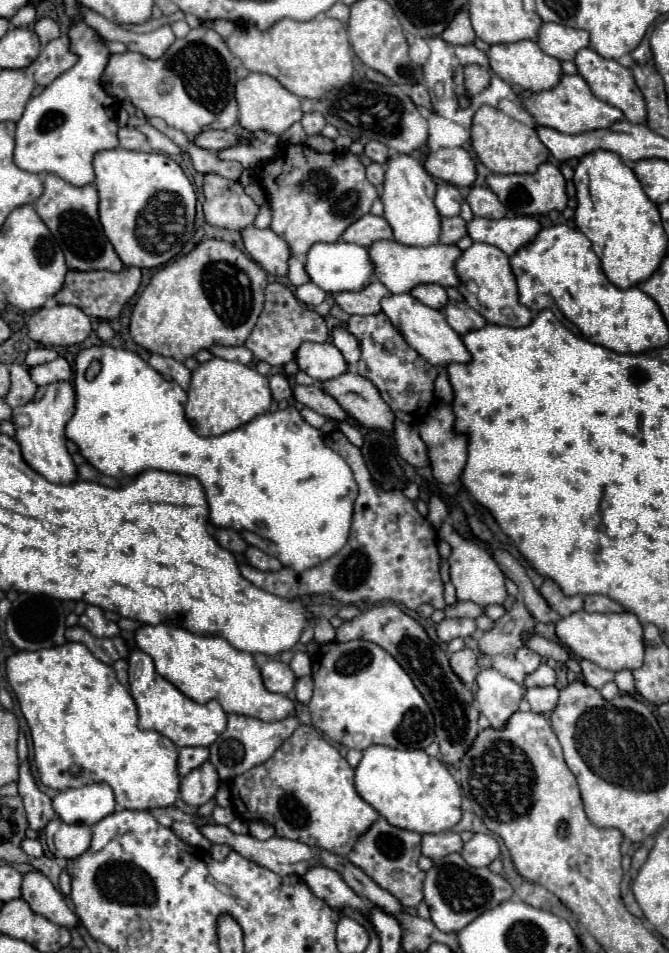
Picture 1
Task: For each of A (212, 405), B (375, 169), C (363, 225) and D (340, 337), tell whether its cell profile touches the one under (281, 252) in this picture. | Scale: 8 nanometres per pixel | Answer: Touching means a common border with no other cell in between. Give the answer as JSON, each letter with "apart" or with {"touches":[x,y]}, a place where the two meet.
{"A":"apart","B":"apart","C":"apart","D":"apart"}

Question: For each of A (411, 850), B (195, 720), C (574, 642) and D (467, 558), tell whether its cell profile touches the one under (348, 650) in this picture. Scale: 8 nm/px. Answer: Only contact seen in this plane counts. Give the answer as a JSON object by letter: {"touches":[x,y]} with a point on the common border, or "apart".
{"A":"apart","B":"apart","C":"apart","D":"apart"}

